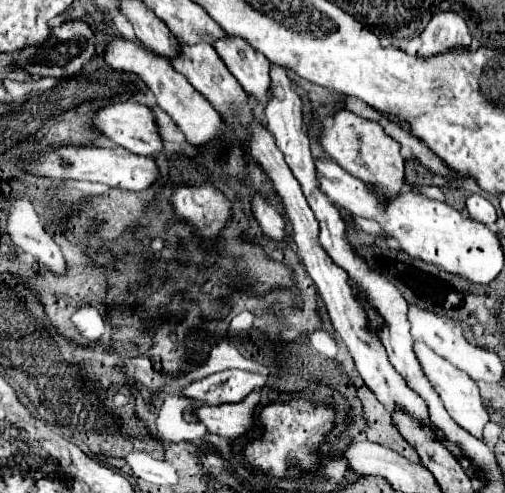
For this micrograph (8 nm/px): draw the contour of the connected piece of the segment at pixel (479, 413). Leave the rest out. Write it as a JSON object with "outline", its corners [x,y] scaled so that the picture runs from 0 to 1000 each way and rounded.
{"outline":[[[822,694],[818,698],[818,714],[842,755],[842,763],[850,767],[850,775],[857,779],[857,787],[865,791],[865,799],[873,803],[889,844],[913,864],[921,868],[925,876],[933,876],[941,888],[952,888],[952,876],[956,876],[956,864],[964,860],[968,852],[968,840],[952,815],[952,803],[949,803],[949,787],[945,779],[933,771],[933,763],[917,751],[909,751],[905,742],[897,742],[889,730],[881,730],[877,722],[869,722],[861,710],[853,710],[850,702],[842,702],[838,694]]]}

